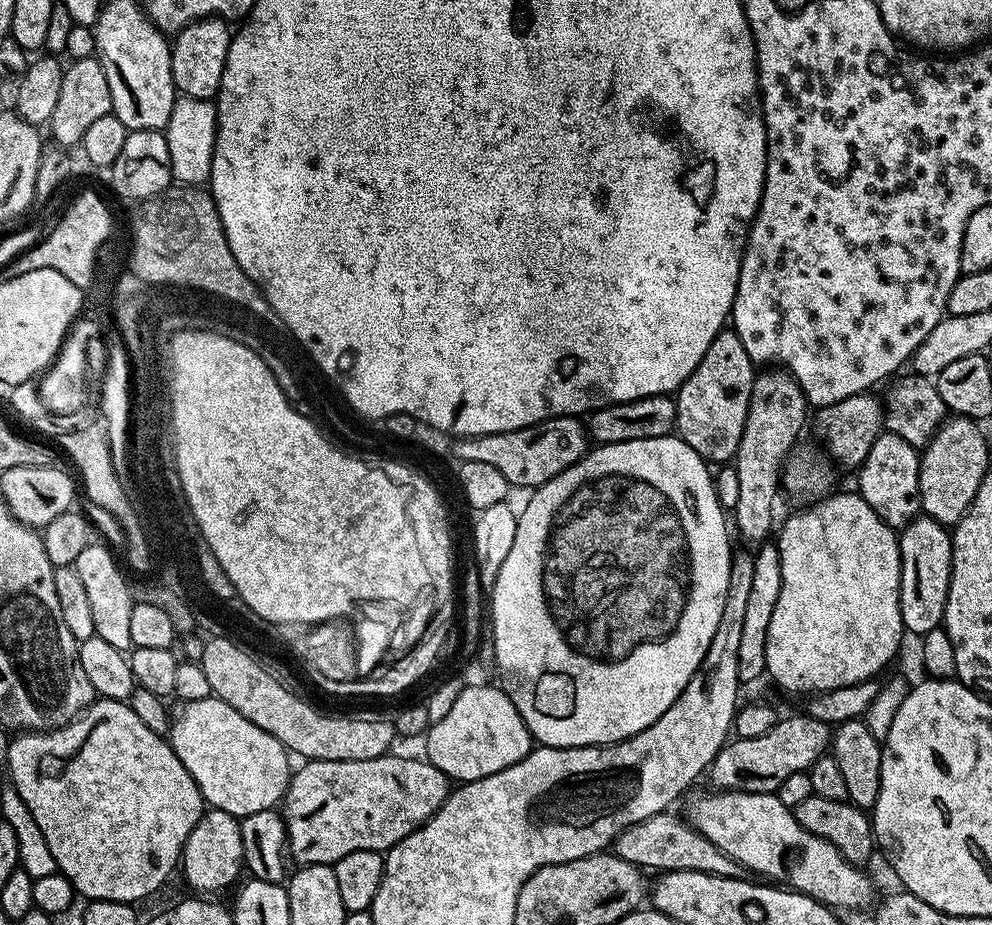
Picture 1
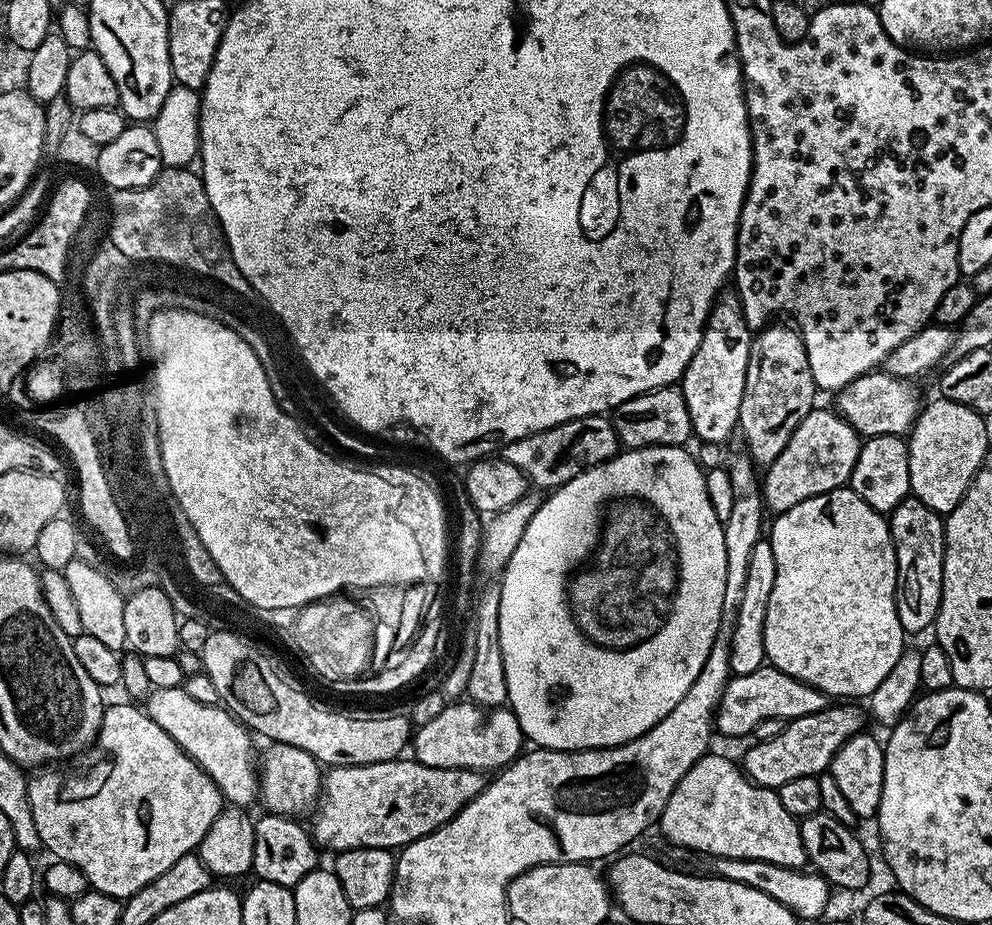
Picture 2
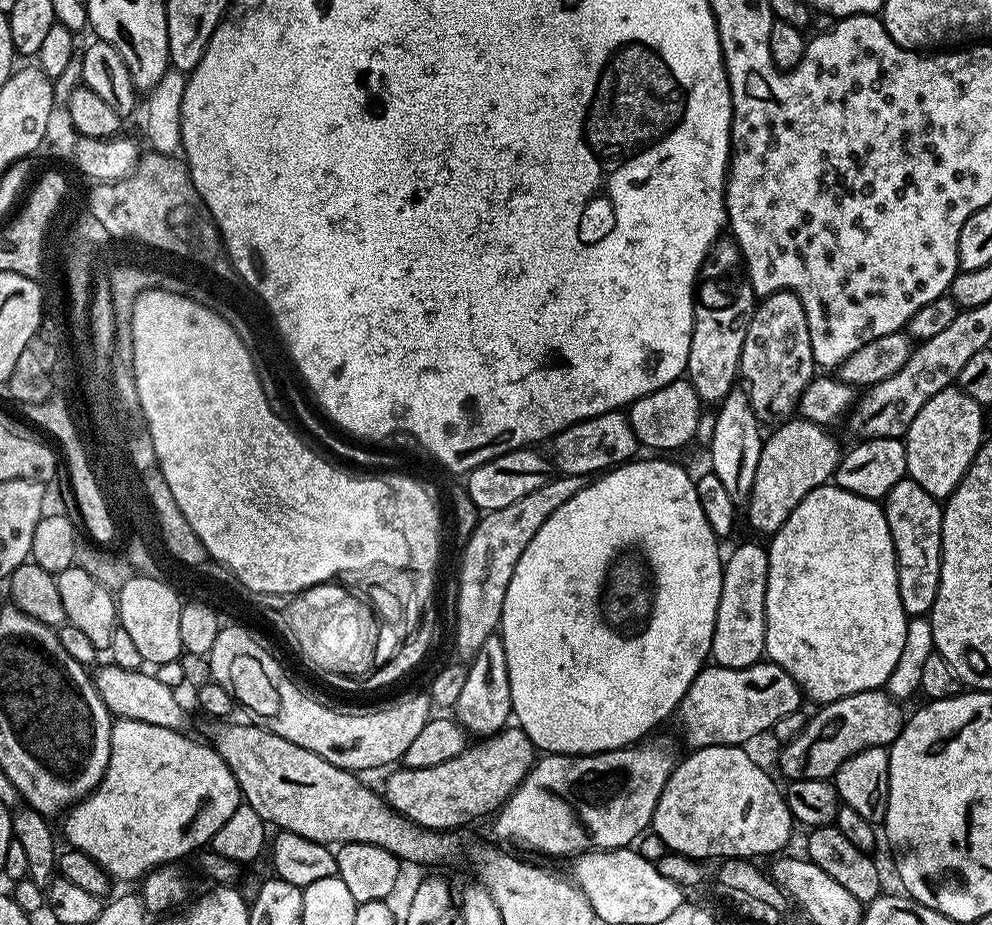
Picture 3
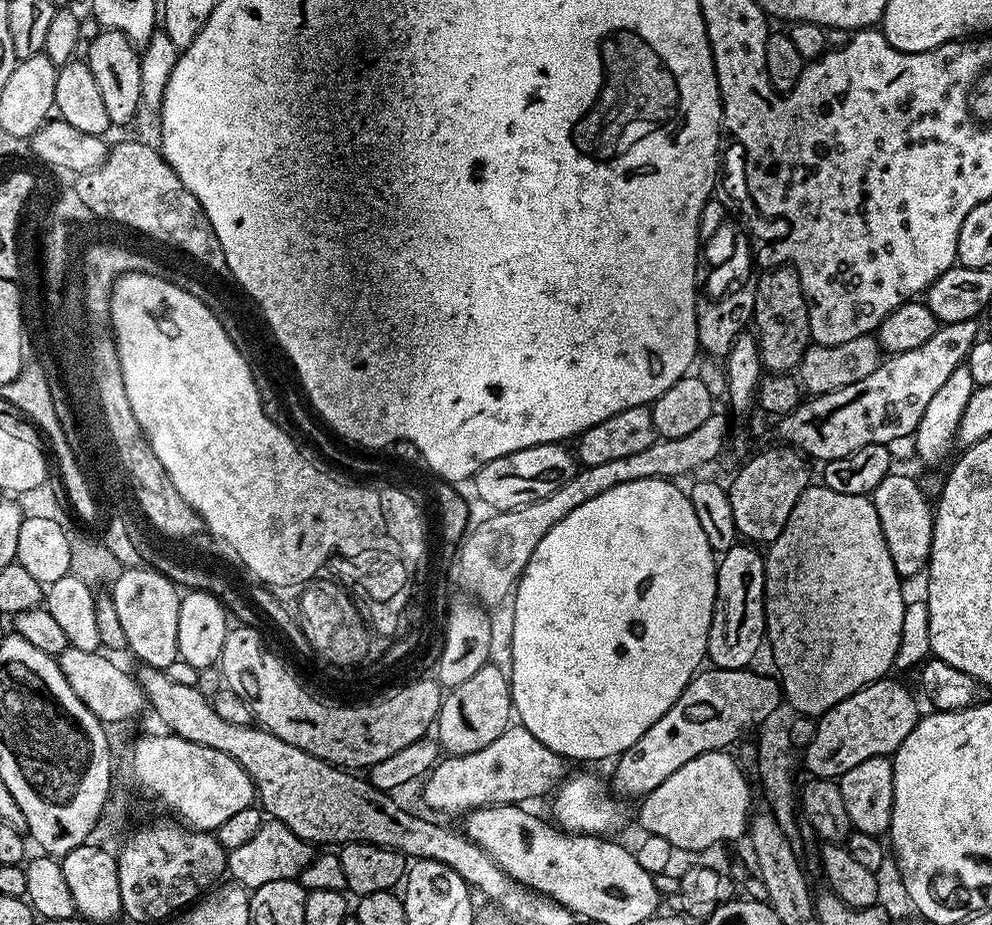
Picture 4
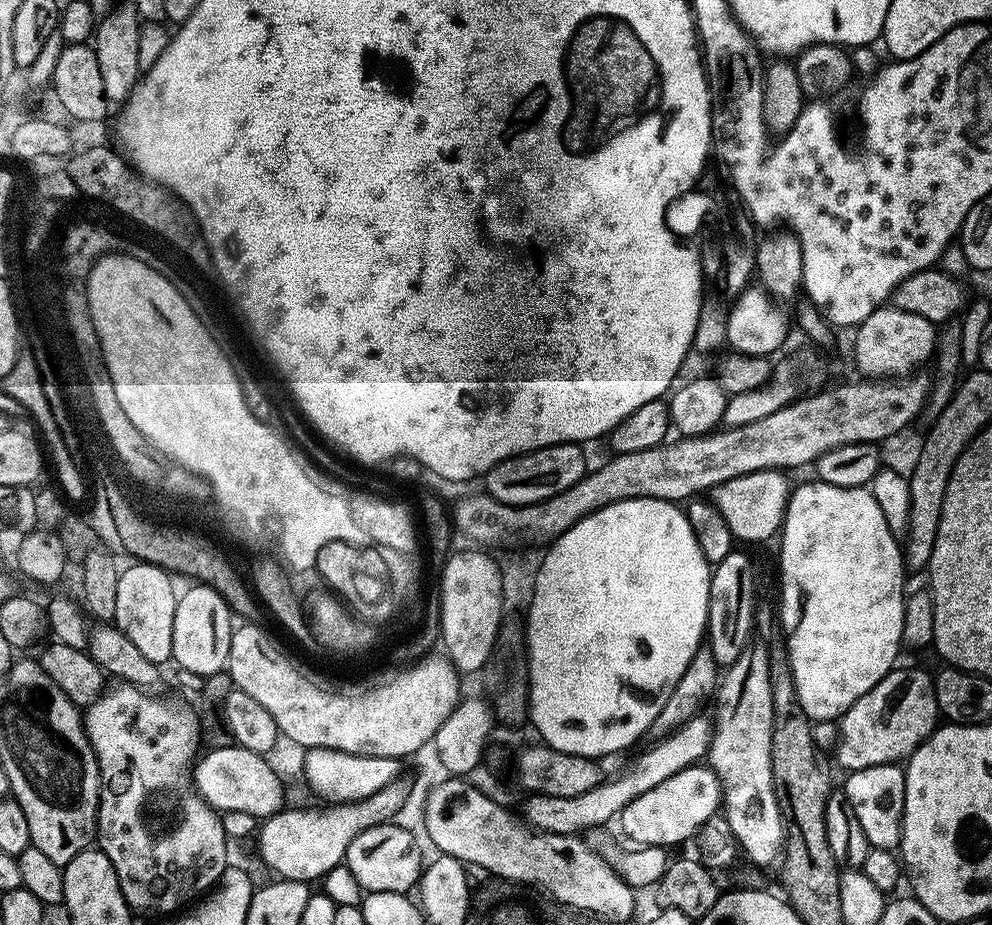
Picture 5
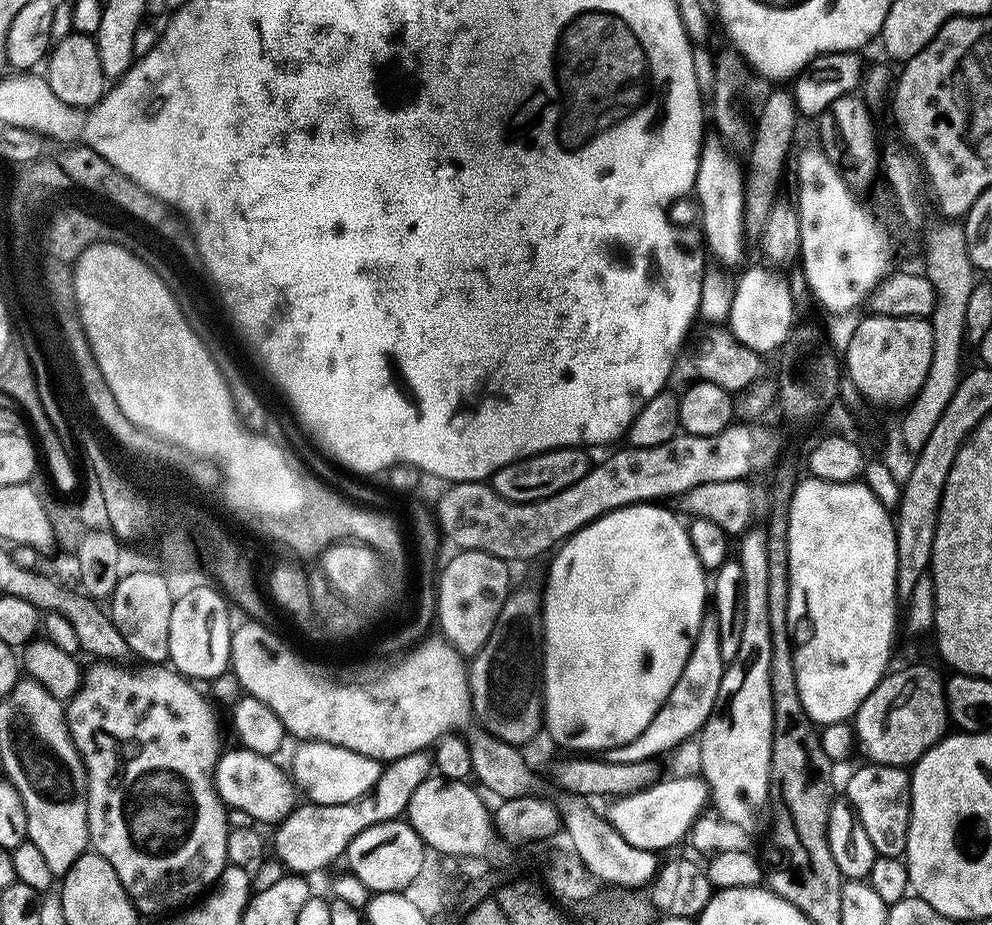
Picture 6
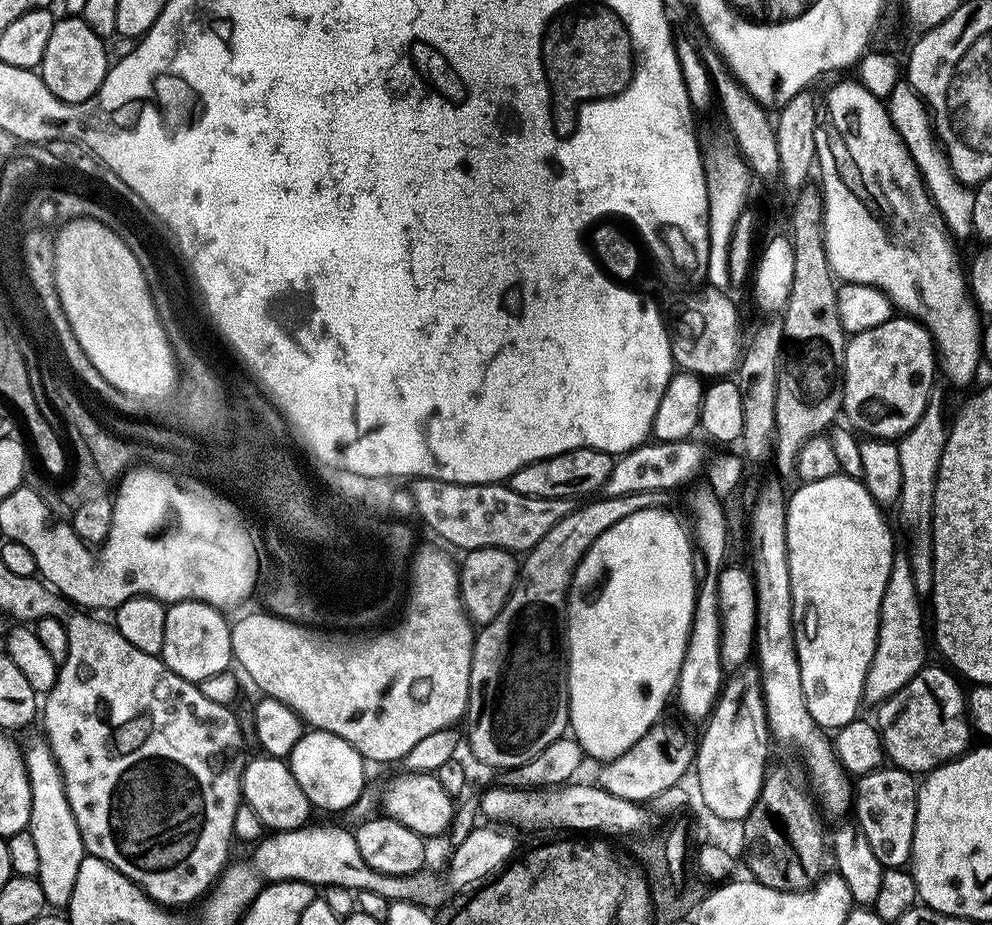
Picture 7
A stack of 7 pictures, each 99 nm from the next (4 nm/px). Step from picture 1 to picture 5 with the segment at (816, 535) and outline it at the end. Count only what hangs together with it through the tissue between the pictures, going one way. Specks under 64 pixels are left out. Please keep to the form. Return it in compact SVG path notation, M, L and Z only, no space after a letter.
M815 482L815 483L816 483L816 484L804 484L804 485L802 485L802 486L801 486L801 488L800 488L800 489L798 489L798 490L797 490L797 492L796 492L796 489L795 489L795 491L793 491L793 492L792 492L792 493L791 493L791 495L789 495L789 498L788 498L788 511L787 511L787 512L785 512L785 513L784 513L784 524L785 524L785 525L786 525L786 527L785 527L785 528L784 528L784 529L783 529L783 532L782 532L782 535L781 535L781 536L780 536L780 537L779 537L779 540L780 540L780 539L781 539L781 540L780 540L780 592L781 592L781 596L780 596L780 600L779 600L779 596L778 596L778 616L779 616L779 619L780 619L780 620L781 620L781 621L783 621L783 620L785 620L785 622L786 622L786 623L788 623L788 624L796 624L796 625L794 625L794 626L793 626L793 628L792 628L792 633L790 633L790 634L789 634L789 636L788 636L788 652L787 652L787 651L786 651L786 659L787 659L787 662L788 662L788 667L789 667L789 669L790 669L790 671L791 671L791 673L792 673L792 687L793 687L793 688L795 688L795 690L796 690L796 699L797 699L797 700L799 700L799 701L800 701L800 705L801 705L801 706L802 706L802 710L803 710L803 711L804 711L804 712L805 712L805 714L807 714L807 715L808 715L808 719L809 719L809 721L812 721L812 722L815 722L815 721L831 721L831 722L832 722L832 721L835 721L835 720L836 720L836 719L837 719L837 718L839 718L839 717L841 717L841 716L843 716L843 714L844 714L844 712L845 712L845 711L846 711L846 710L847 710L847 708L849 708L849 706L851 706L851 704L853 704L853 702L854 702L854 701L855 701L855 700L857 700L857 699L858 699L858 698L862 698L862 694L866 694L866 693L867 693L867 692L869 692L869 691L870 691L870 689L871 689L871 688L872 688L872 687L874 687L874 685L875 685L875 684L876 684L876 683L878 683L878 681L880 681L880 680L881 680L881 679L882 679L882 677L884 677L884 675L886 675L886 673L887 673L887 672L890 672L890 671L893 671L893 668L894 668L894 665L895 665L895 664L896 664L896 663L897 663L897 661L896 661L896 662L895 662L895 660L896 660L896 655L898 655L898 654L899 654L899 652L902 652L902 618L903 618L903 617L904 617L904 601L905 601L905 599L906 599L906 591L905 591L905 592L904 592L904 572L905 572L905 573L906 573L906 559L905 559L905 553L904 553L904 552L903 552L903 551L902 551L902 548L901 548L901 545L900 545L900 544L899 544L899 546L898 546L898 545L896 545L896 542L898 542L898 540L897 540L897 537L896 537L896 536L895 536L895 535L893 535L893 532L892 532L892 531L891 531L891 530L890 530L890 526L888 526L888 525L887 525L887 524L886 524L886 518L884 518L884 517L883 517L883 514L882 514L882 510L880 510L880 509L879 509L879 506L878 506L878 502L876 502L876 501L875 501L875 499L874 499L874 498L873 498L873 496L872 496L872 493L871 493L871 491L869 491L869 489L868 489L868 488L867 488L867 487L862 487L862 488L843 488L843 487L842 487L842 486L830 486L830 485L829 485L829 484L825 484L825 483L823 483L823 482Z

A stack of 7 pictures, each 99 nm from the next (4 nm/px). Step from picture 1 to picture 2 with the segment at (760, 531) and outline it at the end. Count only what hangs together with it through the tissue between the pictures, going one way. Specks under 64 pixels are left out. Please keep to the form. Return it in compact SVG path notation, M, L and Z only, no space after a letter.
M772 322L767 326L759 329L752 337L752 345L750 346L750 358L746 366L746 390L742 394L742 406L738 410L738 418L740 423L738 425L739 435L744 435L743 447L746 449L749 456L752 458L753 464L757 466L767 466L774 462L774 458L778 458L778 454L782 454L782 450L786 448L786 442L790 442L790 434L794 434L794 430L798 426L798 422L802 422L802 418L806 418L806 414L810 414L812 409L817 407L818 389L814 382L814 374L810 374L810 358L806 358L806 346L804 340L799 334L799 331L791 323L776 324L780 322Z

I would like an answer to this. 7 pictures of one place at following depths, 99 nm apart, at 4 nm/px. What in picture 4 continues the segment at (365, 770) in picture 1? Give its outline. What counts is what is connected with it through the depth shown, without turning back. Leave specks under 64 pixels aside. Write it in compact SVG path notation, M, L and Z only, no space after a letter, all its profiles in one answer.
M516 722L474 754L441 759L423 781L424 800L434 811L457 817L495 804L523 805L531 796L547 797L569 775L568 767L565 757L538 742L530 730Z

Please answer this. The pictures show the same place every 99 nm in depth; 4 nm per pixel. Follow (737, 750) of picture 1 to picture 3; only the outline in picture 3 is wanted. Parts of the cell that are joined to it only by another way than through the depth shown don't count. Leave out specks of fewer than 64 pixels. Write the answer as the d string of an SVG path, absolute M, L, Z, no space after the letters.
M884 690L859 692L850 694L846 698L836 700L833 704L823 705L819 710L808 716L808 724L781 751L778 768L788 775L789 781L794 780L832 780L836 772L854 754L867 748L888 748L898 738L904 729L905 713L900 713L901 705L893 700Z

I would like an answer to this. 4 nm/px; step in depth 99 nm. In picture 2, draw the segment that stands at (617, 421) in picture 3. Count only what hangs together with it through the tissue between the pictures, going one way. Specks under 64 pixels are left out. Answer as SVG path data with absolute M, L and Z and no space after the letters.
M601 414L574 418L550 430L535 432L526 438L505 444L502 448L502 459L510 462L510 466L518 466L529 485L536 487L537 484L538 487L544 488L543 490L551 490L562 487L566 482L570 482L570 478L582 474L587 468L606 462L621 451L621 448L611 419Z

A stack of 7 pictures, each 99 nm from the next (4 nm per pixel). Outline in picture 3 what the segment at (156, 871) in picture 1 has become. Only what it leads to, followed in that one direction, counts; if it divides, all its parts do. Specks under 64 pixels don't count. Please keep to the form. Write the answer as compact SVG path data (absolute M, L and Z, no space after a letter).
M117 719L112 726L112 737L110 738L110 762L104 771L104 777L101 778L100 784L92 792L88 793L83 800L73 804L67 809L64 820L64 836L68 839L67 847L69 849L81 852L89 856L102 870L108 873L113 881L116 880L136 880L148 875L149 872L161 867L171 865L173 862L180 862L183 856L191 854L195 848L203 849L211 841L212 835L234 814L234 810L242 802L240 787L226 762L220 757L211 743L199 744L196 740L191 740L188 736L183 736L183 731L175 728L163 728L154 726L150 722L138 722L137 720Z

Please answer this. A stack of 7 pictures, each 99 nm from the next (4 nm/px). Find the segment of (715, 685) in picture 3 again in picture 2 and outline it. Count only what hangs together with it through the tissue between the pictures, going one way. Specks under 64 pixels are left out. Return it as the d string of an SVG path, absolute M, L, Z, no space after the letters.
M765 666L754 670L754 674L742 674L729 679L716 708L714 728L722 735L747 736L752 734L764 719L780 719L785 722L797 720L806 714L818 714L829 707L829 704L829 697L814 686L798 678L790 678L790 674L782 674L782 670Z

